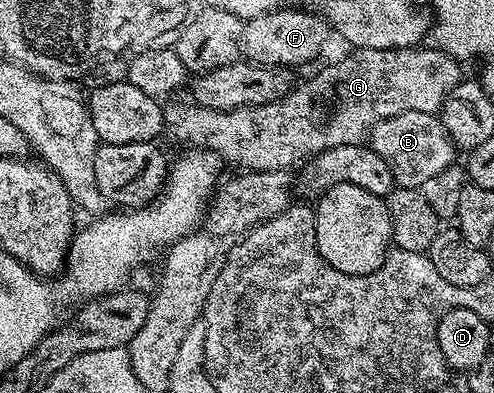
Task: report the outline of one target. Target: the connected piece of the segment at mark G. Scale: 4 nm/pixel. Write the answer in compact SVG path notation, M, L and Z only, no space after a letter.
M430 45L405 47L404 49L351 50L339 63L323 69L307 83L299 82L289 98L282 102L257 107L235 107L233 111L217 111L199 107L193 101L174 103L164 111L164 131L178 143L191 143L194 149L209 151L215 156L235 163L238 169L252 171L280 171L290 169L293 163L301 164L322 151L336 149L336 145L362 145L367 142L370 131L380 121L396 117L400 113L415 111L429 115L441 112L444 101L458 89L464 75L459 60L441 49Z

